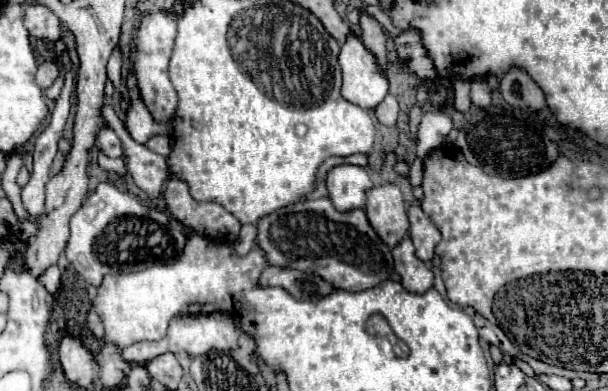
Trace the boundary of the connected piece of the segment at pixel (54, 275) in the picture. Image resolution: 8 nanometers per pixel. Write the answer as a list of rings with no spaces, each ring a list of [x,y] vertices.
[[[50,266],[50,268],[46,270],[46,274],[40,276],[40,282],[46,286],[48,292],[54,294],[54,292],[58,290],[58,284],[60,284],[60,268],[58,268],[58,266]]]

